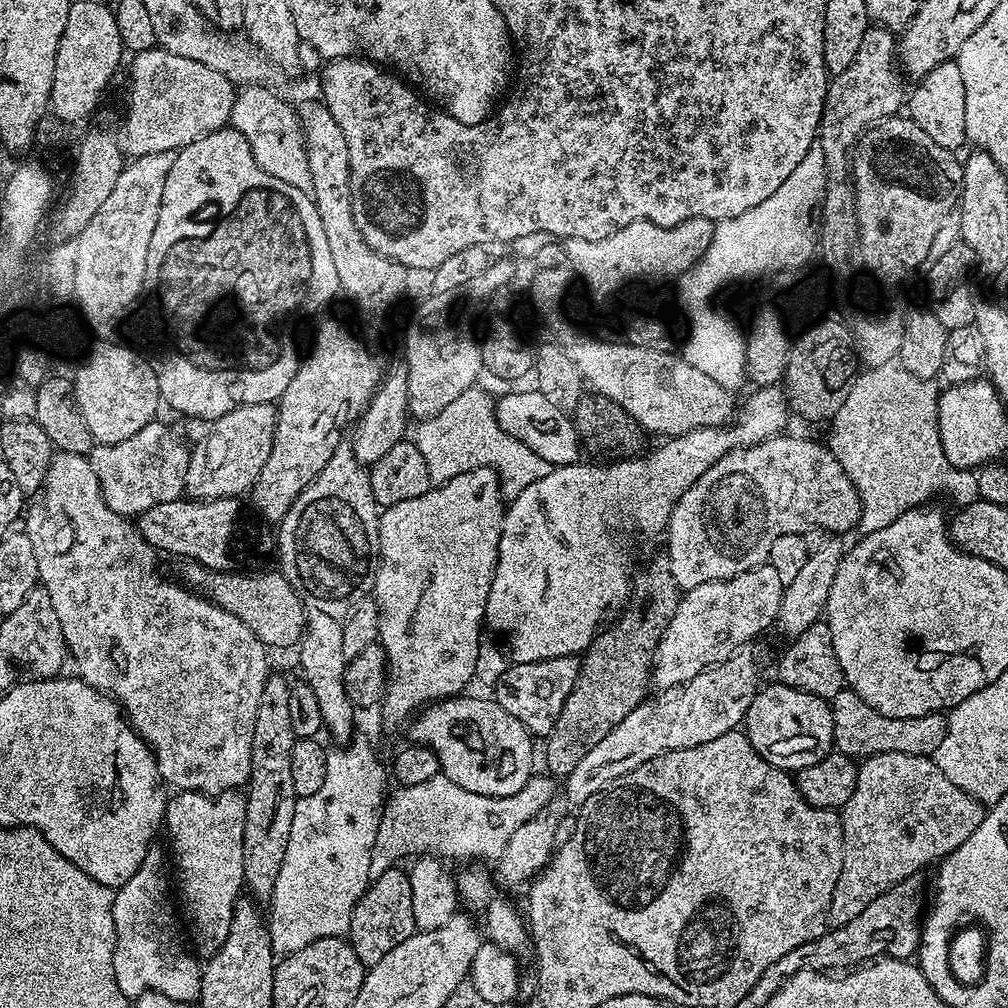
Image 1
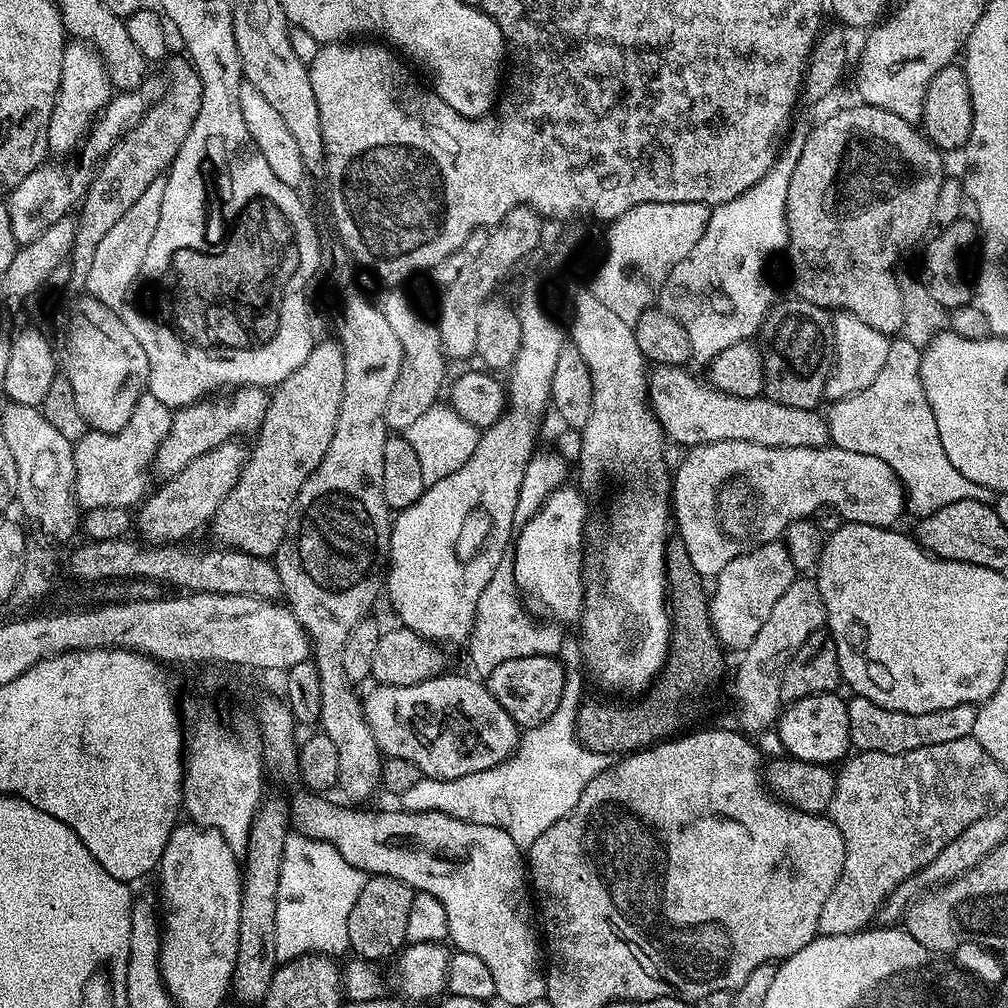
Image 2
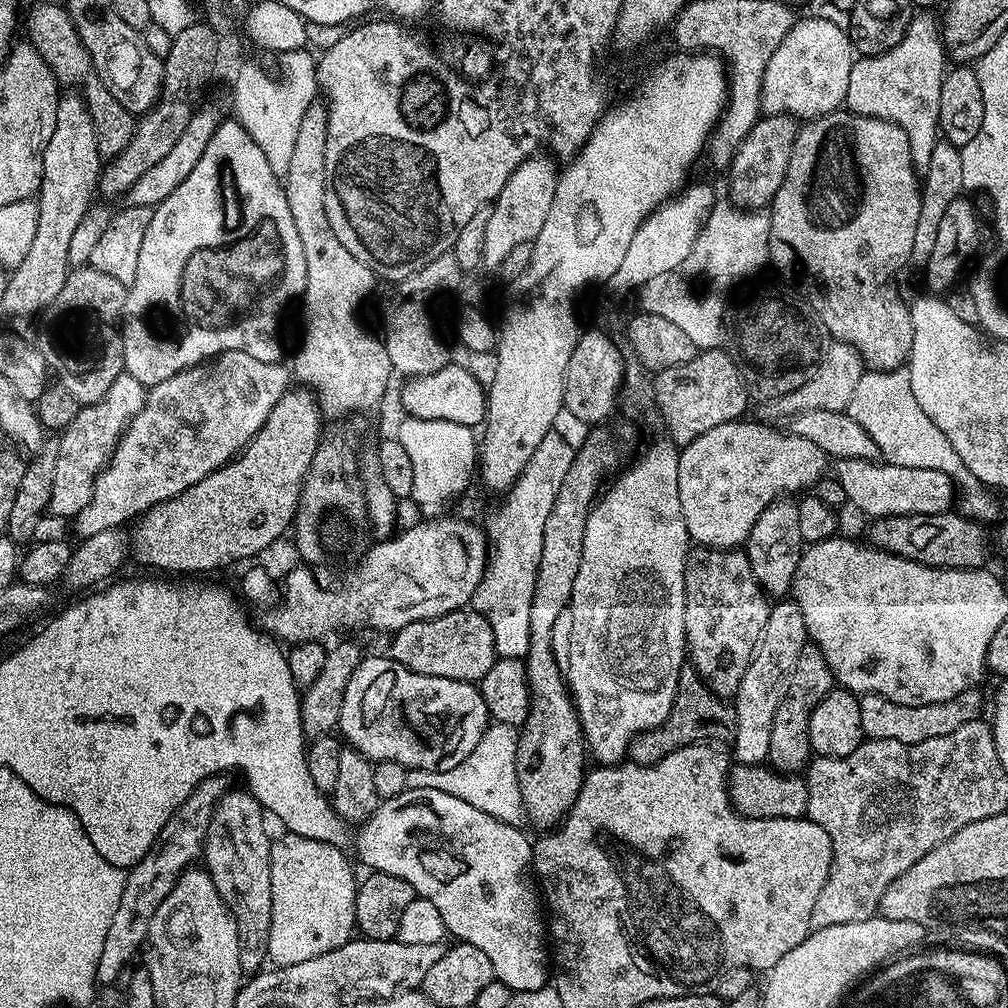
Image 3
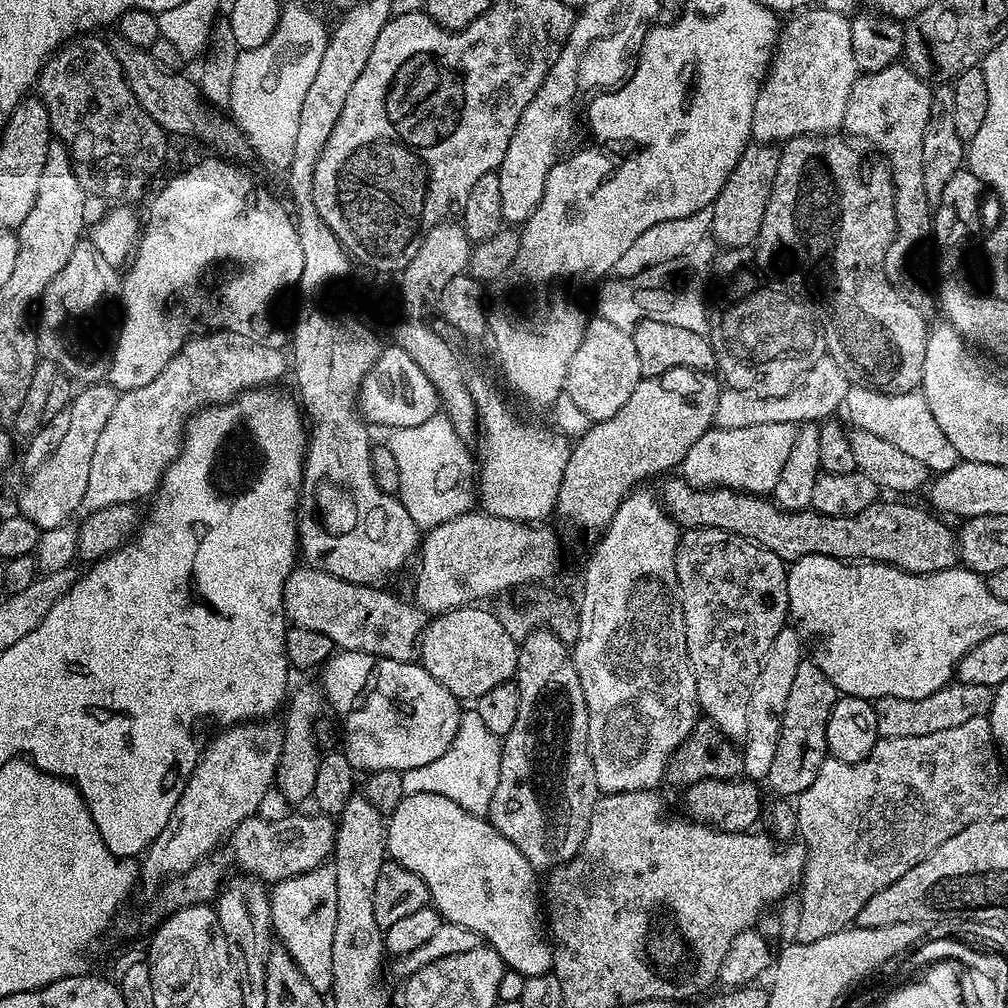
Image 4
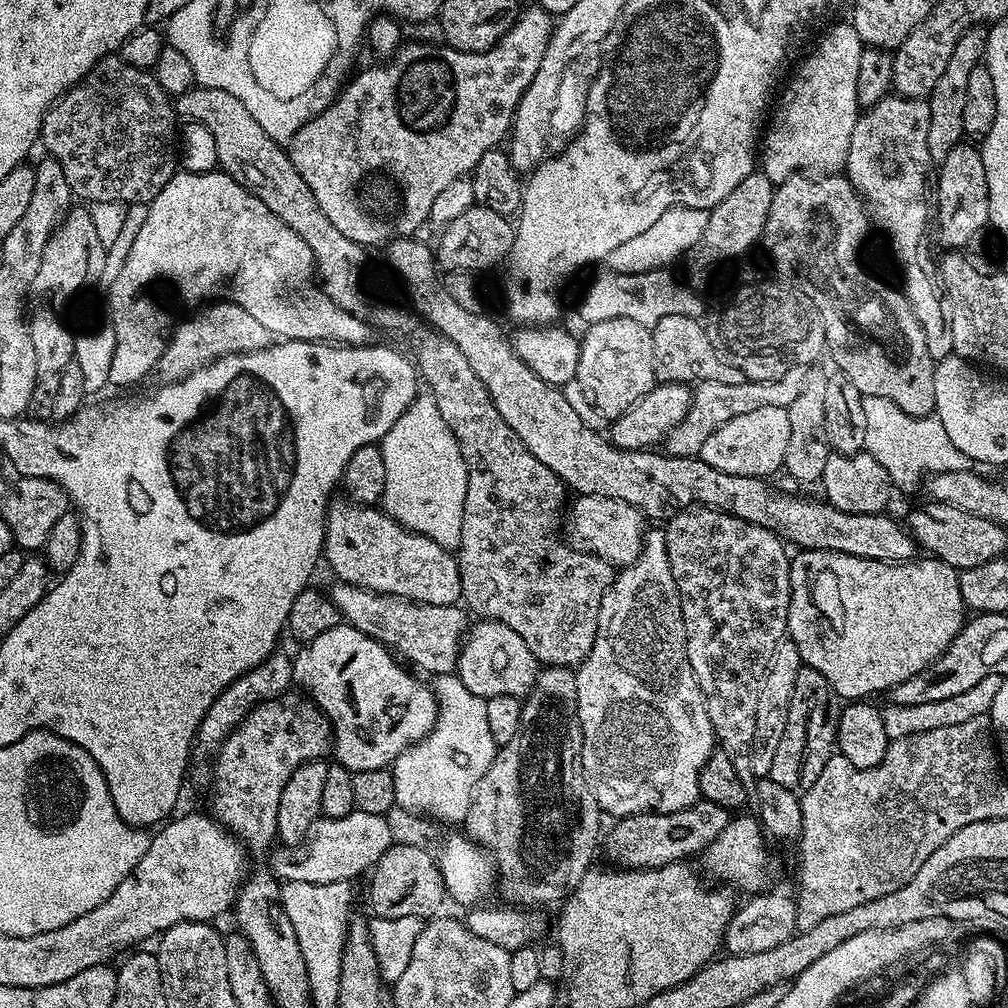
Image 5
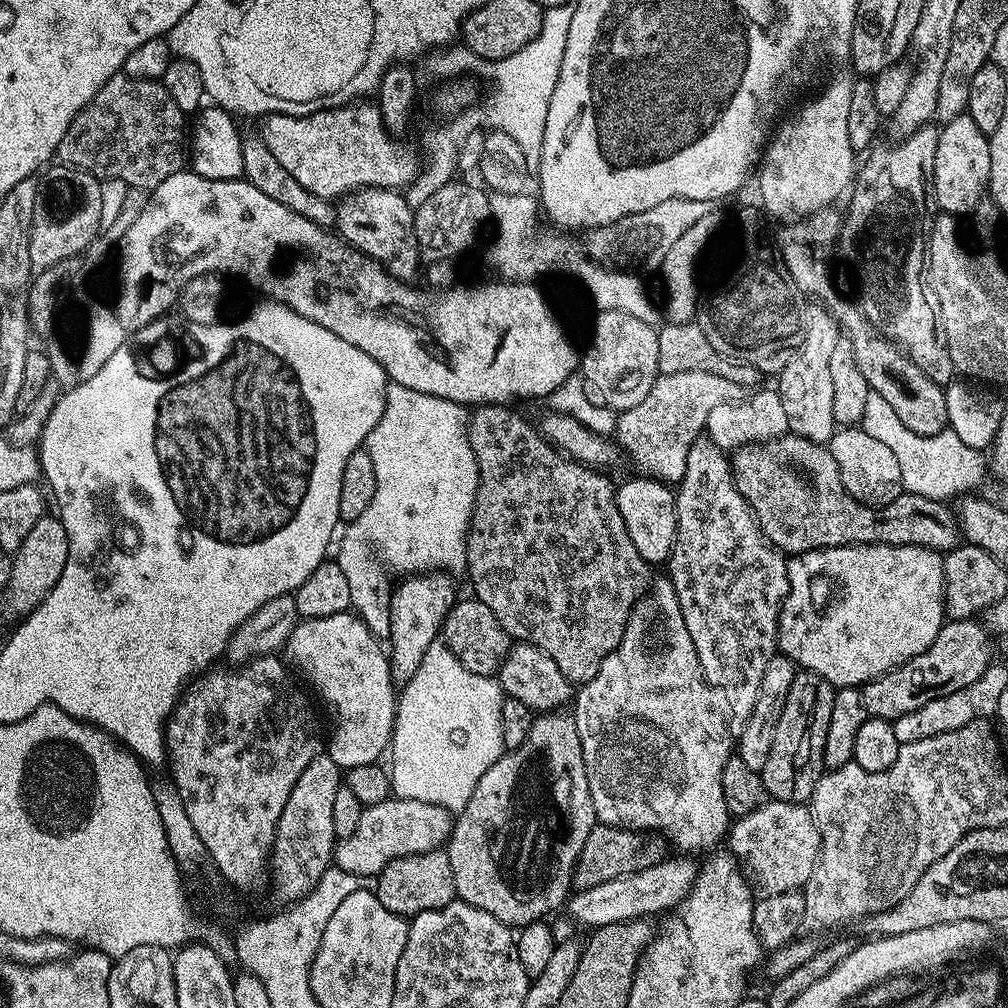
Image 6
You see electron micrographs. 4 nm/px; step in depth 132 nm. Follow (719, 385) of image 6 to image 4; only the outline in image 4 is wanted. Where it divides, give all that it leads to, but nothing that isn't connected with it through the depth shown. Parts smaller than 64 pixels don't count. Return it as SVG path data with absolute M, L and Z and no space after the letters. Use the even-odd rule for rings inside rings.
M824 355L810 366L810 370L782 398L758 398L745 392L725 387L718 398L715 427L726 430L742 430L742 426L767 426L770 422L801 425L811 422L823 422L835 417L841 411L844 399L849 390L846 374L842 374L838 362L830 355Z

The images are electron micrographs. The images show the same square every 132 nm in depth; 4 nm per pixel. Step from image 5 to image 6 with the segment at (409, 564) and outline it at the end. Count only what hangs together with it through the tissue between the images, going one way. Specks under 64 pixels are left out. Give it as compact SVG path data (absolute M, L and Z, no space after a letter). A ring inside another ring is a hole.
M421 572L412 574L399 581L400 585L390 592L390 618L388 619L388 636L392 640L390 663L392 665L392 683L403 686L418 674L418 666L422 666L422 658L426 658L426 650L437 643L441 635L444 619L458 599L456 584L446 572Z

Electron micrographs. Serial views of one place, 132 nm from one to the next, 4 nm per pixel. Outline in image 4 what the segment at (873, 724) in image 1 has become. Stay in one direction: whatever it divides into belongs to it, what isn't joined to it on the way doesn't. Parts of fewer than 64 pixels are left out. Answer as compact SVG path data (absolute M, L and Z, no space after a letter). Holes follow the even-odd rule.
M950 682L942 690L930 694L926 698L911 700L910 698L882 698L875 701L878 730L881 737L914 738L922 734L938 734L938 730L950 730L953 726L962 726L962 722L970 722L970 718L988 716L992 710L992 688Z

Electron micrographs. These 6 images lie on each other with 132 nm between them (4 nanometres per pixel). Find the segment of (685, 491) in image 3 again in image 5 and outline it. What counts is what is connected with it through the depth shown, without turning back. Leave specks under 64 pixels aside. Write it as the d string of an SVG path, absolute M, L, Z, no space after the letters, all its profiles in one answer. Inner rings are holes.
M762 406L750 414L738 414L724 426L714 430L706 442L702 442L699 459L705 460L714 470L722 470L735 476L771 477L771 472L780 472L786 458L786 442L790 438L790 418L786 408Z

